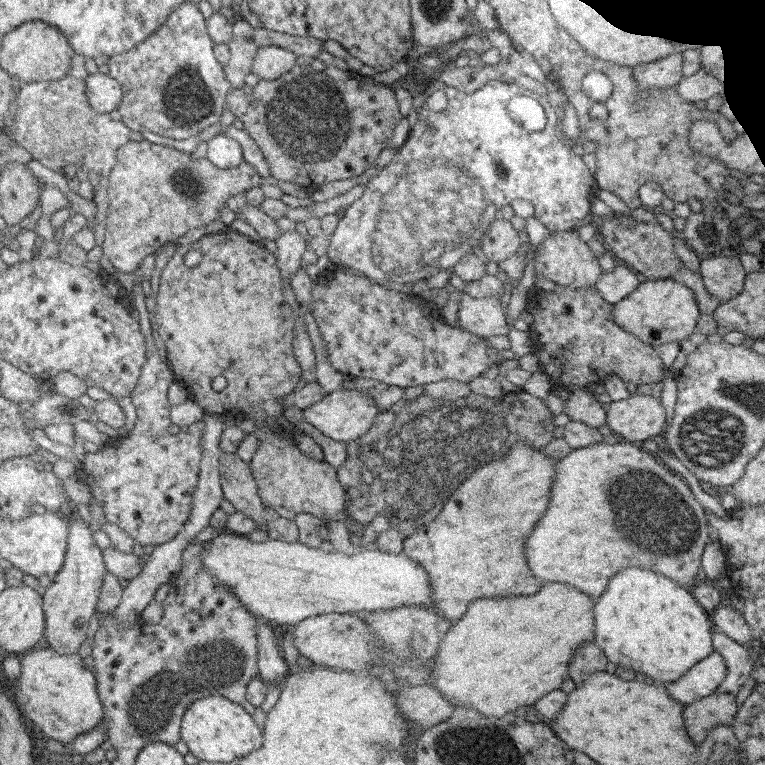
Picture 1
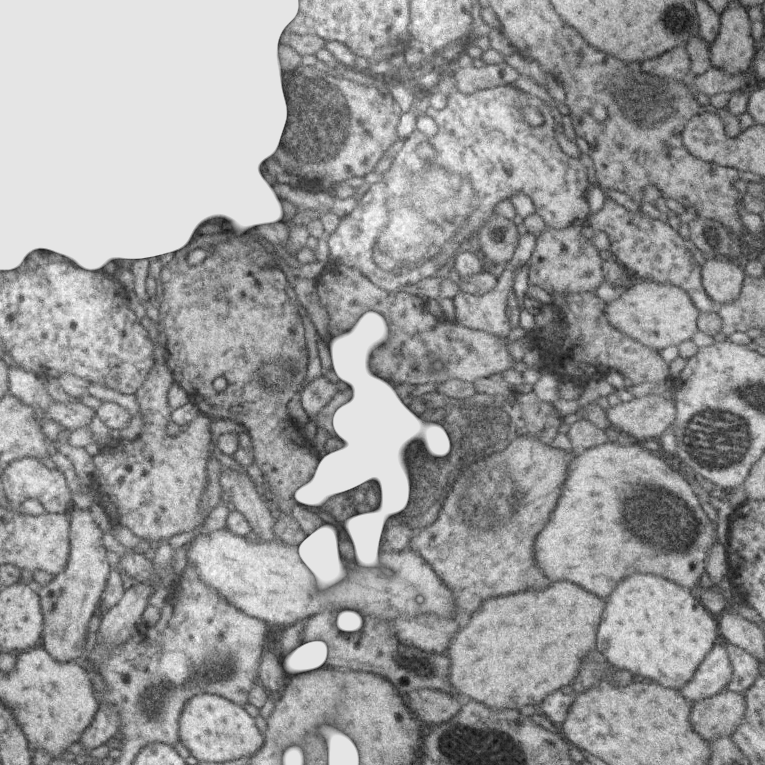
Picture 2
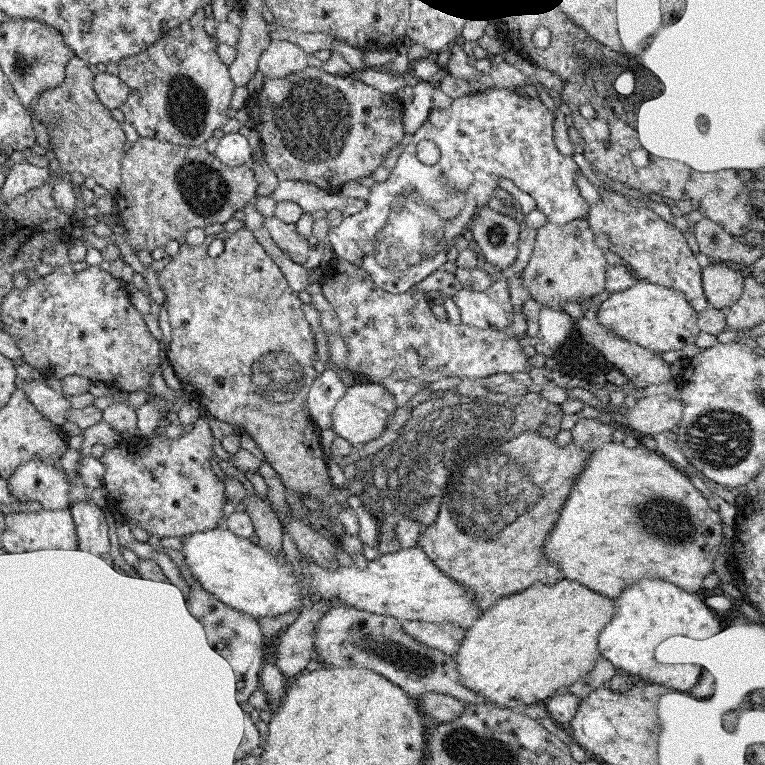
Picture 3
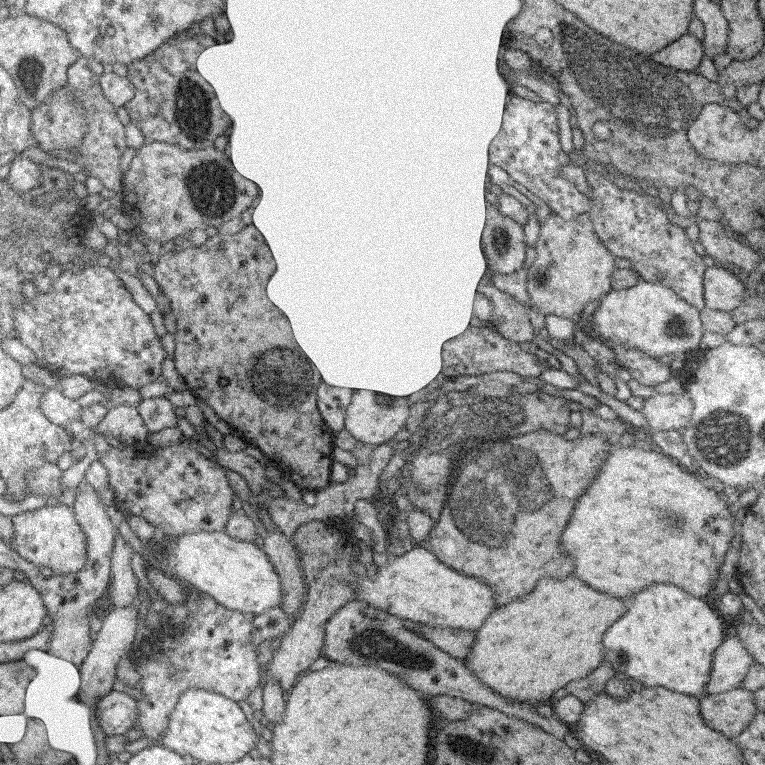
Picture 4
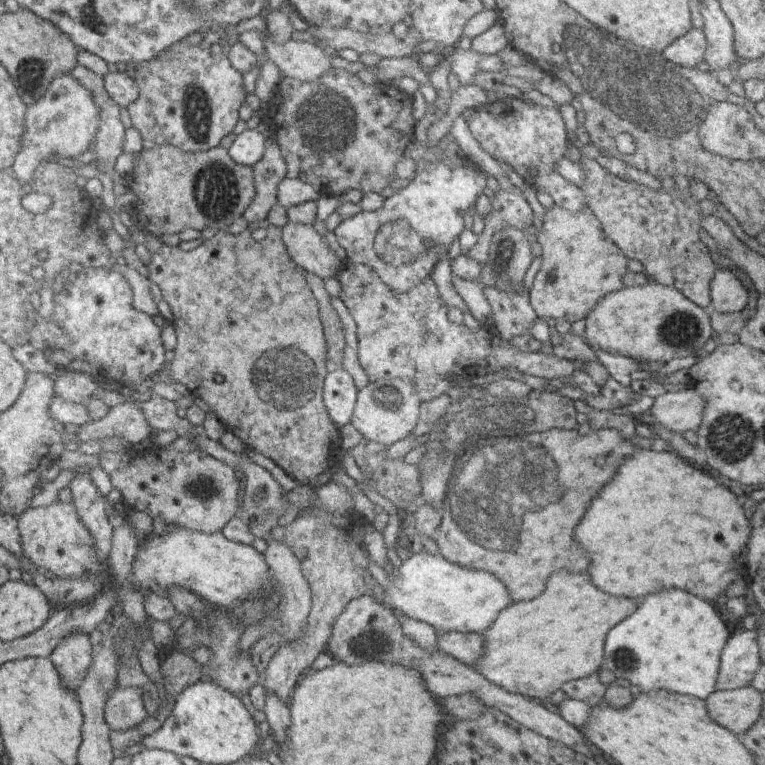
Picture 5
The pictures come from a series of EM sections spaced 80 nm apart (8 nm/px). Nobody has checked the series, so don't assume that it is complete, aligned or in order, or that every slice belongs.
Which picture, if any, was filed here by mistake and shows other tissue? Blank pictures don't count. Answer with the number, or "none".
none

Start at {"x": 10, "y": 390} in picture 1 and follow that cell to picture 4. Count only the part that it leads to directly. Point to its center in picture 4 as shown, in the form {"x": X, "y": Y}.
{"x": 61, "y": 411}

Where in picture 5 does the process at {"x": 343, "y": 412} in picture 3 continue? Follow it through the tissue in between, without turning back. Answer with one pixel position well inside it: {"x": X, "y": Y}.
{"x": 387, "y": 412}

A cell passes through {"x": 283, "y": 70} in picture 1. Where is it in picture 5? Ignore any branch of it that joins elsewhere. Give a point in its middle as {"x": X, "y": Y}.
{"x": 299, "y": 61}

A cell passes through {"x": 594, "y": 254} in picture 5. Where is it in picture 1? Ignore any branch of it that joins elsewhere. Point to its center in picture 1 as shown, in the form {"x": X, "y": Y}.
{"x": 566, "y": 260}

